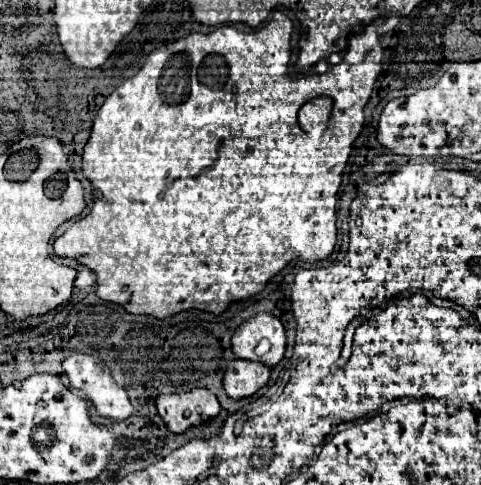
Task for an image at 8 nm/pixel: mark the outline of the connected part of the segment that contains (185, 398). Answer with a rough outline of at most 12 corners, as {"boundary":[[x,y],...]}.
{"boundary":[[206,388],[158,396],[166,428],[182,434],[220,414]]}

